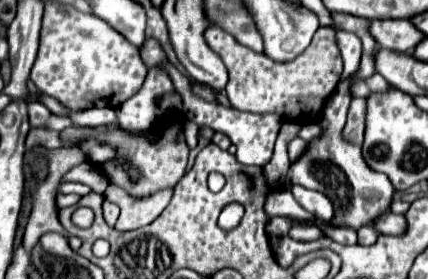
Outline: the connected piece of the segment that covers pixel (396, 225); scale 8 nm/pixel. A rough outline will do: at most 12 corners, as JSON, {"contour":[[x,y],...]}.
{"contour":[[396,213],[384,215],[374,223],[386,235],[406,233],[406,217]]}

